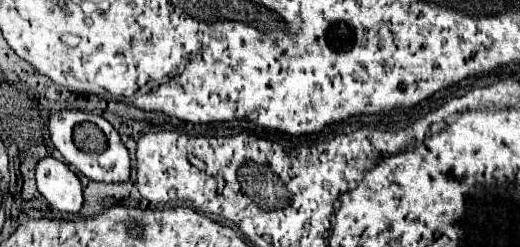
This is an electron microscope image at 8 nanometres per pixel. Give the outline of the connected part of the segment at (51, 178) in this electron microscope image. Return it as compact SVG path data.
M51 156L39 160L35 164L35 180L37 190L45 196L45 200L59 212L75 214L83 206L83 186L75 172L61 160Z

